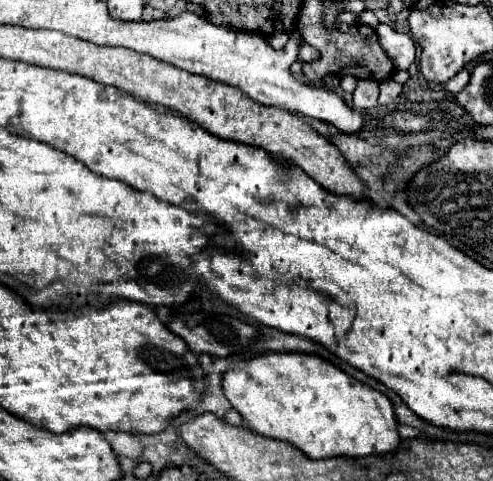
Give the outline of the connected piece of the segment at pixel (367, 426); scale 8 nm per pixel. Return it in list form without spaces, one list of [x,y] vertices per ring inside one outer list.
[[[267,352],[245,360],[235,360],[223,372],[223,394],[231,406],[241,414],[245,424],[261,436],[283,440],[297,446],[301,452],[313,458],[325,456],[369,456],[395,452],[399,434],[395,430],[395,414],[391,400],[373,390],[371,386],[357,384],[335,364],[323,360],[317,354],[303,352]]]

